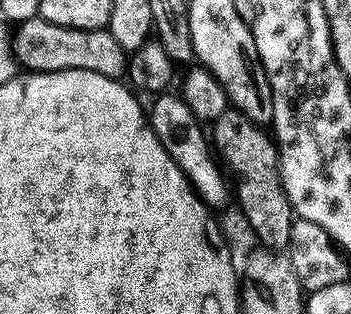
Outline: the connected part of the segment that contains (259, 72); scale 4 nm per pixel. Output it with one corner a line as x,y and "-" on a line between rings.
189,26
189,30
195,59
219,81
227,101
255,124
269,125
274,118
271,86
251,31
242,26

